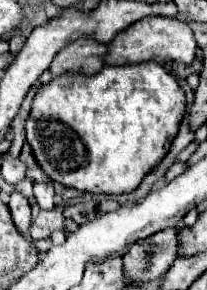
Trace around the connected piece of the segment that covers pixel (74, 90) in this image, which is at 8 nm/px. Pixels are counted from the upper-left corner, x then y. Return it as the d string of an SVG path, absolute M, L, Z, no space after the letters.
M142 62L142 64L124 64L124 66L104 66L98 74L62 74L54 80L50 80L48 84L42 84L40 90L36 92L34 100L32 100L32 110L30 116L26 118L26 142L32 146L32 154L36 158L36 162L40 164L40 168L48 174L48 178L68 186L68 188L76 188L82 192L92 192L92 194L126 194L138 188L138 184L142 182L142 178L164 158L164 154L170 150L170 142L178 132L178 124L184 116L186 110L186 98L182 88L178 86L176 78L172 74L168 74L164 70L162 64L158 62Z

